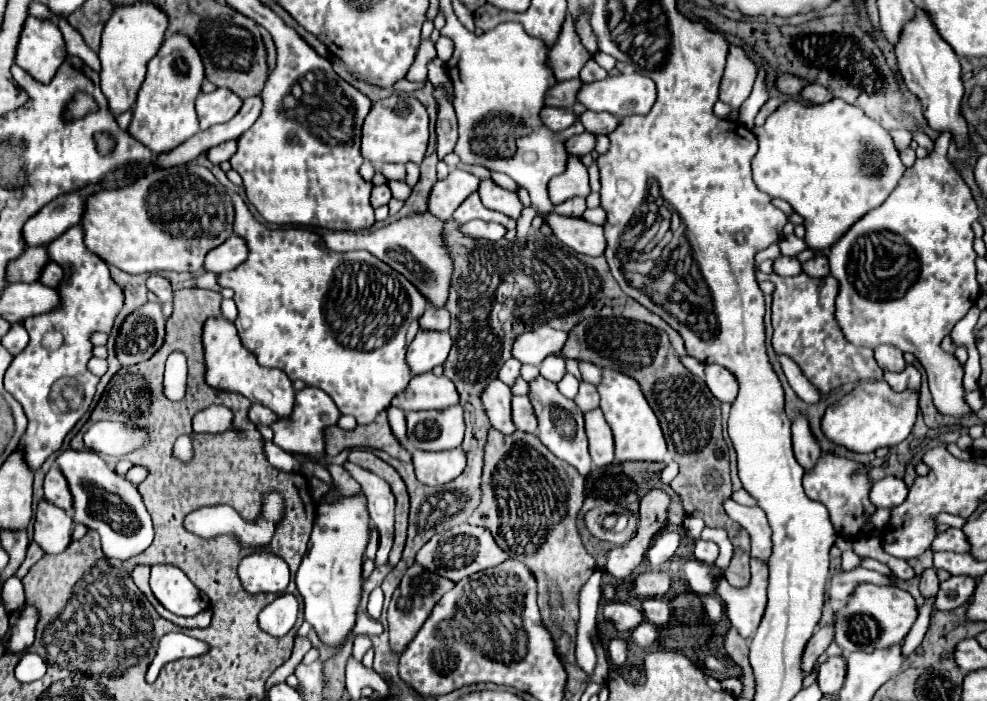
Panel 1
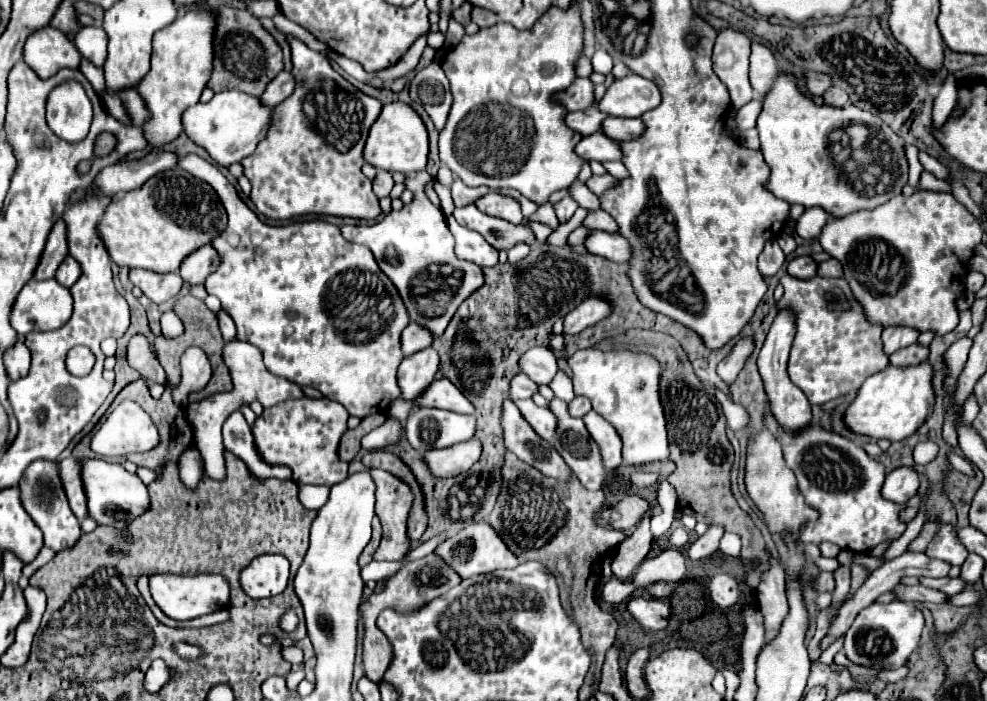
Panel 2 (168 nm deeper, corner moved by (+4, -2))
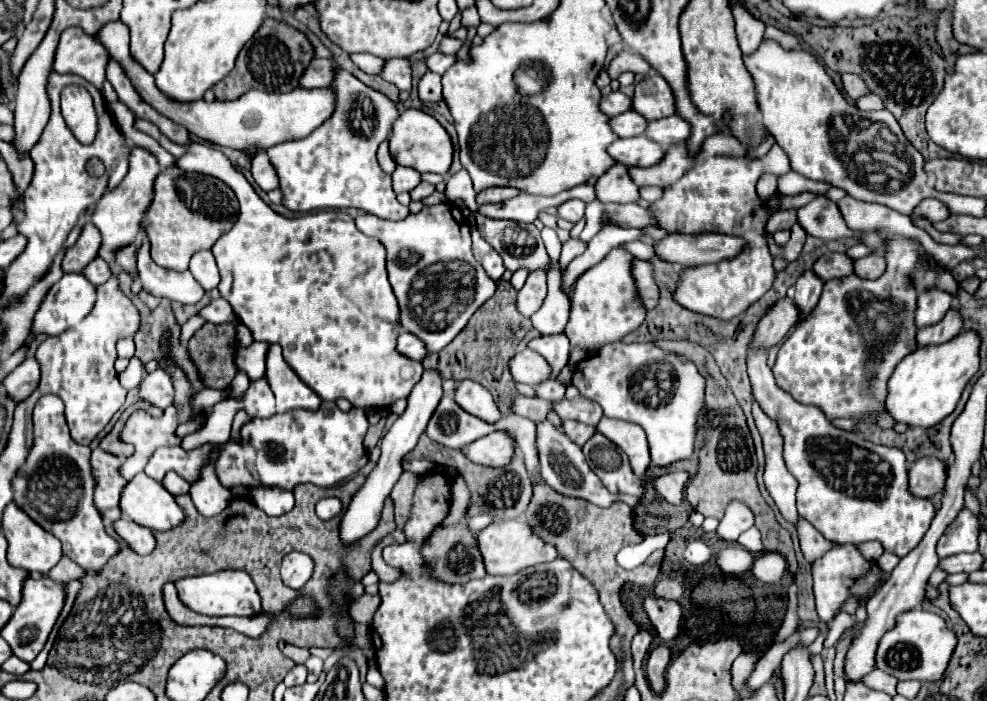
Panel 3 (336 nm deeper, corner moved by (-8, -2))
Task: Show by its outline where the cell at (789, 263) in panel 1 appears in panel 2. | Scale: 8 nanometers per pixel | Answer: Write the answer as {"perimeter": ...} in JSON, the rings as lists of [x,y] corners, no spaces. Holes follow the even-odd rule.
{"perimeter":[[[798,256],[788,264],[788,274],[794,278],[814,278],[818,264],[812,256]]]}

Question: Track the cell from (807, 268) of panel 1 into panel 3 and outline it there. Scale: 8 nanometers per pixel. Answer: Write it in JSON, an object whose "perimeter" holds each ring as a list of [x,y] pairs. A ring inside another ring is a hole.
{"perimeter":[[[870,254],[870,256],[854,260],[854,274],[860,278],[874,280],[874,278],[882,276],[884,268],[886,268],[886,260],[880,254]]]}

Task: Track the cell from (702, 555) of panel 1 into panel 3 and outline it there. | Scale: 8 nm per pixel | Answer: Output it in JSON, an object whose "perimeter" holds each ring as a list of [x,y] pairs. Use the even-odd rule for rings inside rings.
{"perimeter":[[[730,502],[724,518],[720,520],[720,526],[718,526],[716,534],[718,534],[720,540],[736,542],[736,538],[742,532],[746,532],[752,524],[754,524],[754,516],[748,510],[748,506],[744,506],[742,502]]]}

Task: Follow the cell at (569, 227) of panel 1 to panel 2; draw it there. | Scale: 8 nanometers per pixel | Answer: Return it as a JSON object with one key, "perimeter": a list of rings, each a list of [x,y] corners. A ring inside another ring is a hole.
{"perimeter":[[[592,230],[592,234],[586,238],[584,246],[590,250],[590,254],[604,256],[614,262],[628,262],[628,258],[632,258],[632,246],[628,246],[628,240],[620,234]]]}

